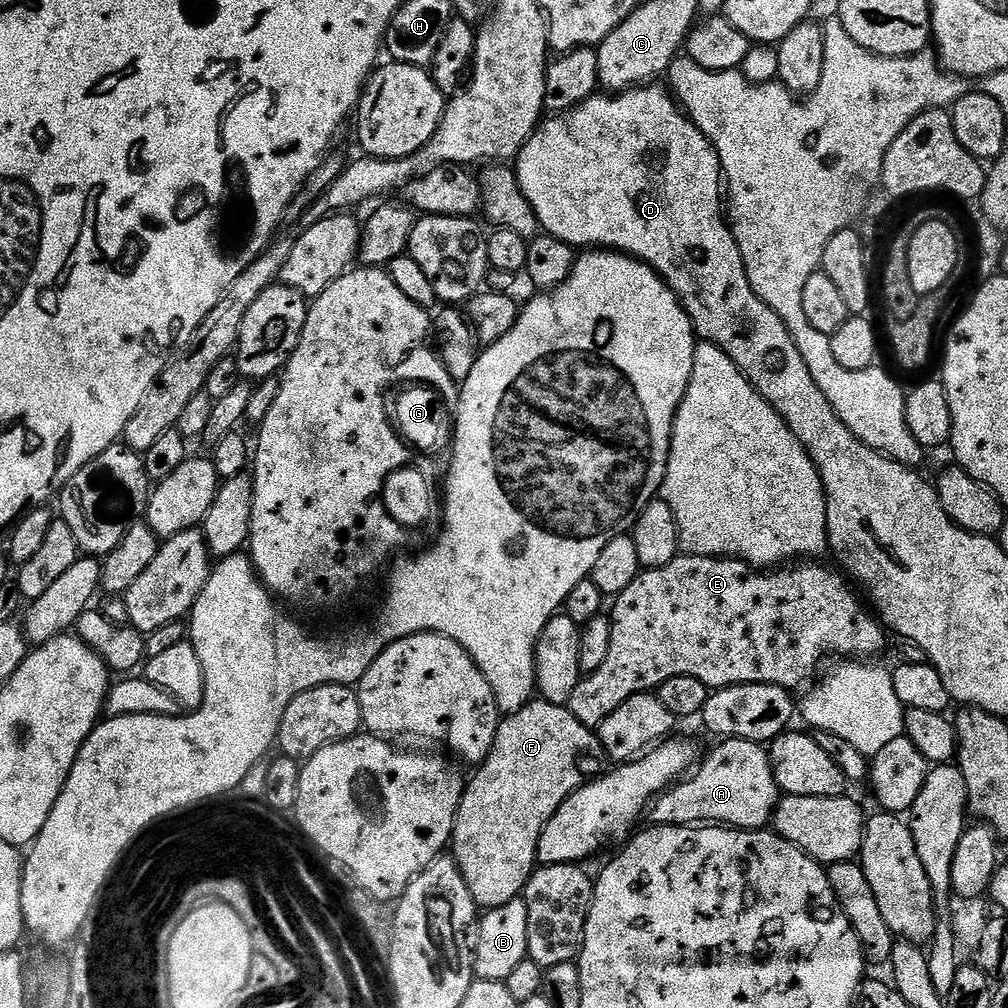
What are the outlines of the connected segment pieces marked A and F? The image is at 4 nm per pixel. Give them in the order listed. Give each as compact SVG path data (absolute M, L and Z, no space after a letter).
M730 739L717 744L720 745L705 760L703 757L699 761L691 775L655 797L650 808L653 825L700 826L707 822L712 826L741 830L769 827L772 813L776 811L776 801L782 793L776 785L765 745L755 744L753 740Z
M533 698L528 704L507 713L496 726L496 736L484 763L475 769L472 781L467 781L460 795L456 821L452 827L450 855L460 868L474 902L484 910L506 906L523 893L526 882L537 867L538 838L552 815L575 788L581 788L589 778L605 771L606 757L599 735L578 722L562 704L552 704L543 698Z

